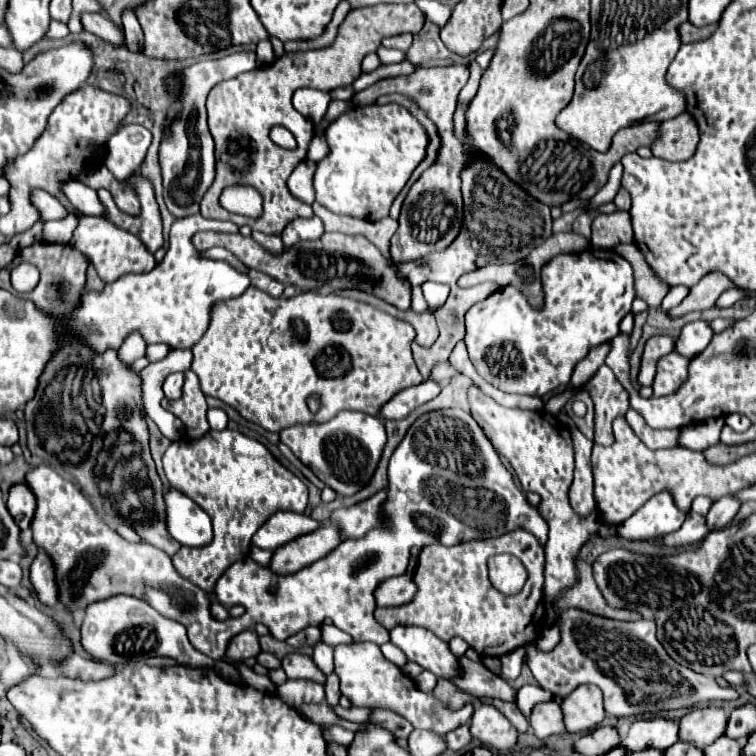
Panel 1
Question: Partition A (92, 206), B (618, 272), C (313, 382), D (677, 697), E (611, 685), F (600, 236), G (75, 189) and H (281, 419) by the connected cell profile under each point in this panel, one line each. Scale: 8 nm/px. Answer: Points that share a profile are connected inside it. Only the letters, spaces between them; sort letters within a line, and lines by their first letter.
A G
B
C H
D E
F

